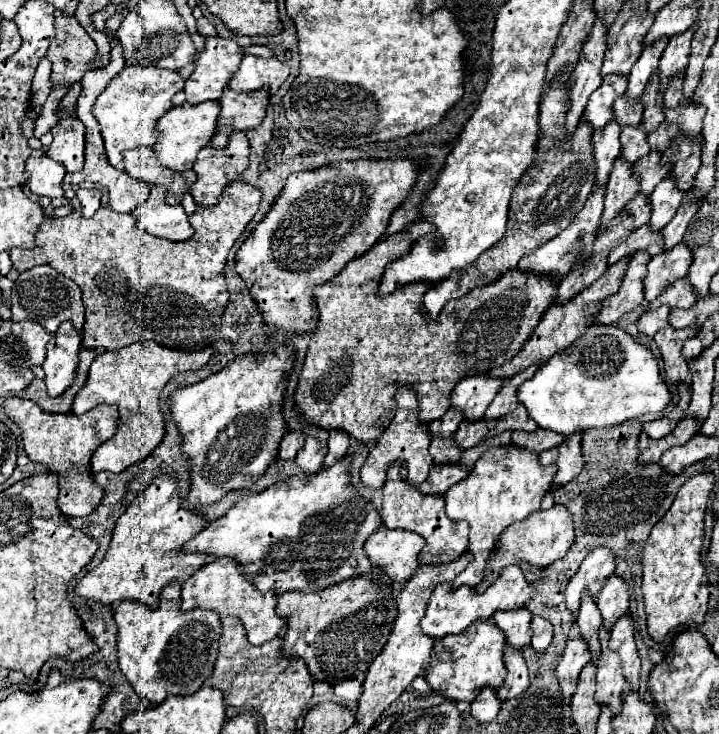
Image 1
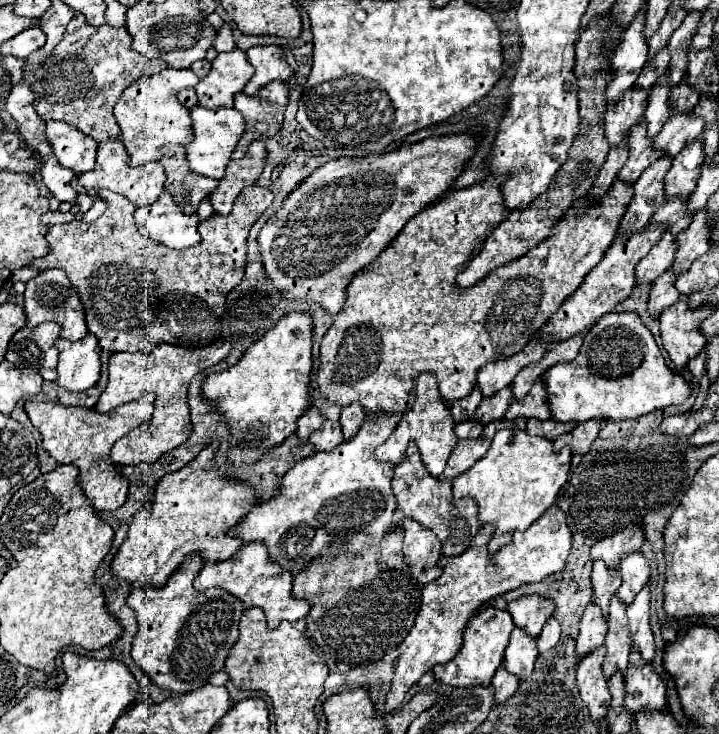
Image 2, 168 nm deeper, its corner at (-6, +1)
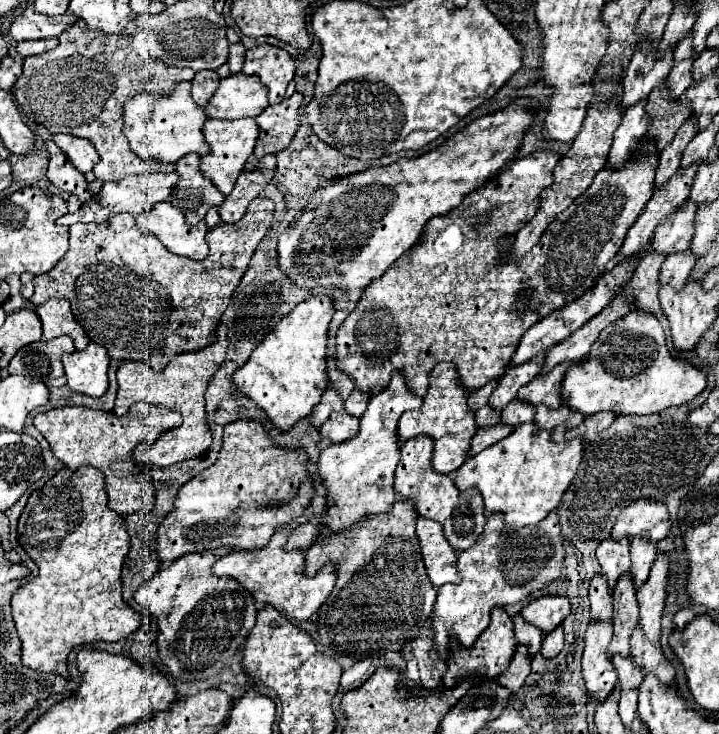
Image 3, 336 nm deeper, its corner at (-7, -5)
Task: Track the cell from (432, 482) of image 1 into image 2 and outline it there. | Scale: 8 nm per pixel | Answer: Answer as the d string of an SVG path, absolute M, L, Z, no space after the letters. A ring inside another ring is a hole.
M476 438L476 440L460 440L458 446L454 448L452 456L448 458L448 464L444 468L444 472L440 474L440 480L454 480L456 476L460 476L462 472L466 472L470 466L474 466L490 448L488 438Z

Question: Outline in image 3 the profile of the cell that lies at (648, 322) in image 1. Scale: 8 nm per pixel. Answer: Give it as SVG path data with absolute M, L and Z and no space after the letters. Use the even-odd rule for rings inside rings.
M689 250L685 254L671 254L669 258L665 258L661 272L659 272L659 286L671 286L675 290L681 290L689 278L689 272L695 266L695 258L693 254L689 254Z

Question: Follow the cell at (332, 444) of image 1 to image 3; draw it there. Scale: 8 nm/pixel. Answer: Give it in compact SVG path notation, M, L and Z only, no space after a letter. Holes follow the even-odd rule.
M353 390L351 392L351 396L347 398L347 402L345 402L345 410L351 414L351 416L355 416L355 418L361 418L361 414L365 412L365 408L367 408L367 402L369 402L369 394L361 394L361 390Z

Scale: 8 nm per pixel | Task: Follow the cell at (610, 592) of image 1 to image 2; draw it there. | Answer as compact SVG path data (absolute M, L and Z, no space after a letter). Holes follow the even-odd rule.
M630 552L620 560L620 574L622 574L622 586L618 590L618 596L624 604L632 604L634 596L646 586L650 578L650 564L648 558L642 552Z

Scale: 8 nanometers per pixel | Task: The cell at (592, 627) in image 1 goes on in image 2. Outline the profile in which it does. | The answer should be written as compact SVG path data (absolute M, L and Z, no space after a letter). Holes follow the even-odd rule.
M602 560L594 562L592 570L592 588L594 588L594 600L602 608L604 616L608 616L610 598L620 588L620 572L618 568L608 568Z

